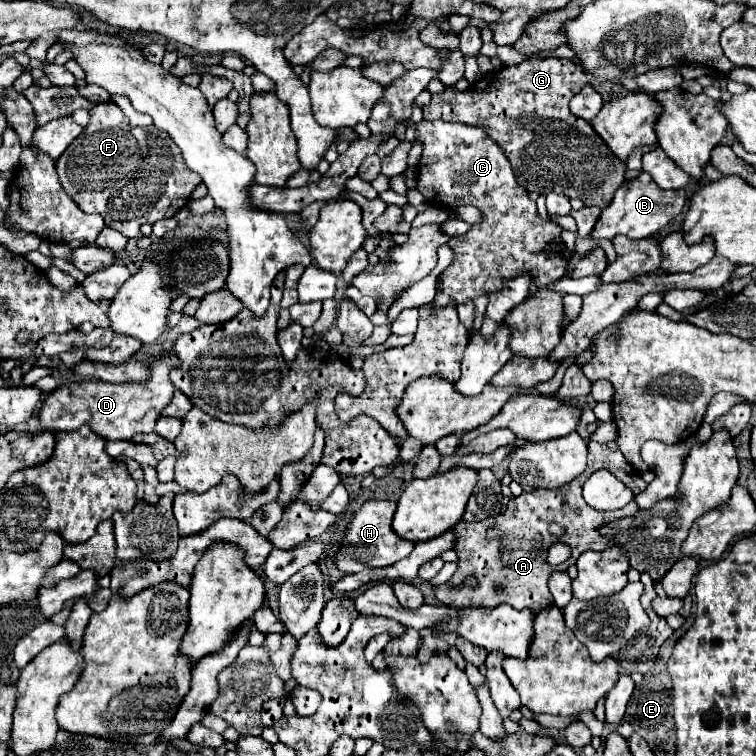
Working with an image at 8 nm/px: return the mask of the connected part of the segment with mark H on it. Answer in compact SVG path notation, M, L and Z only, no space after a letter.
M368 501L360 507L354 519L348 523L348 533L344 537L344 547L334 555L334 563L344 573L360 573L362 569L392 565L412 551L412 541L404 541L392 533L392 517L396 511L394 501Z

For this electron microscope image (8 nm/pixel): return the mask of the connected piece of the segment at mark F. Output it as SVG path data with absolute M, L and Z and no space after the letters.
M32 85L24 91L24 97L32 103L36 115L44 115L44 113L50 115L52 113L52 99L56 99L54 101L54 115L56 115L56 105L64 105L64 107L68 105L68 107L72 107L72 111L78 109L78 107L90 109L90 115L92 115L90 125L86 127L86 131L80 133L80 137L74 139L74 143L58 159L58 177L60 177L60 183L62 183L64 191L74 199L74 203L84 213L102 215L108 227L120 231L128 239L138 237L140 227L144 223L156 223L156 221L174 217L176 211L182 209L190 201L192 191L202 181L196 173L192 173L184 165L180 149L172 143L168 133L158 131L154 125L152 127L130 129L130 123L128 123L126 115L122 113L122 109L116 103L92 105L84 97L78 95L76 87L48 87L48 89L44 89L44 87Z

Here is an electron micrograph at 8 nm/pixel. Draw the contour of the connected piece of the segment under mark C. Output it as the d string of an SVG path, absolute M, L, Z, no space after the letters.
M422 119L420 123L416 123L416 141L422 145L422 157L420 157L418 167L416 167L418 191L426 197L426 201L434 207L442 207L448 211L456 211L460 205L474 205L484 213L482 223L472 225L472 229L466 235L452 237L448 241L448 245L454 251L454 261L442 273L442 291L434 297L434 301L432 301L434 307L442 309L448 303L460 305L460 303L466 303L468 299L482 295L482 293L498 291L502 279L516 277L524 271L528 271L532 275L532 281L536 287L546 285L550 281L558 281L564 277L564 273L568 271L568 263L562 257L546 257L542 253L544 249L548 249L548 243L554 237L560 237L562 227L556 225L554 221L542 221L538 217L536 203L518 185L504 149L500 149L500 145L496 145L496 141L492 141L484 133L484 129L476 129L474 125L446 123L440 119L436 119L436 121L424 121Z

